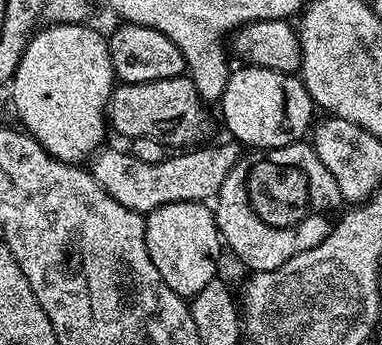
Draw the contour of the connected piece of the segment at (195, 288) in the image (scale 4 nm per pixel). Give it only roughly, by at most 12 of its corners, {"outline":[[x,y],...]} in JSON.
{"outline":[[211,205],[146,214],[154,268],[191,300],[218,277],[222,239]]}

